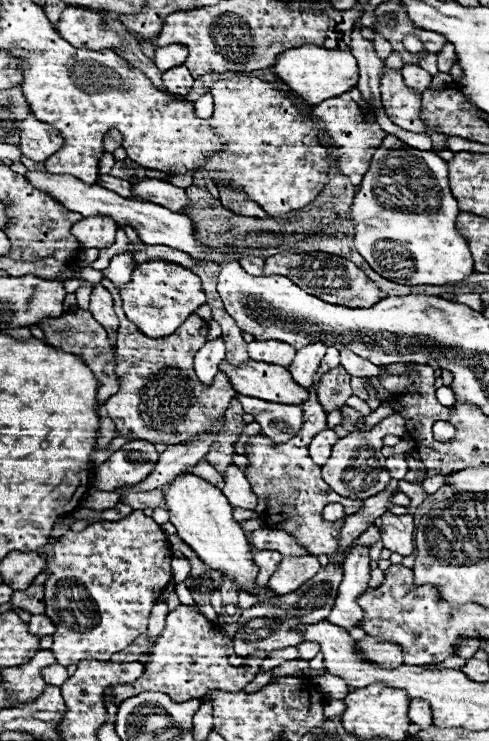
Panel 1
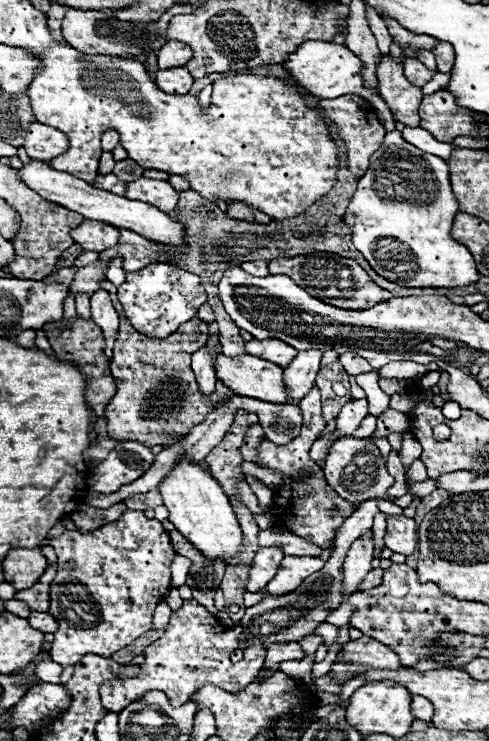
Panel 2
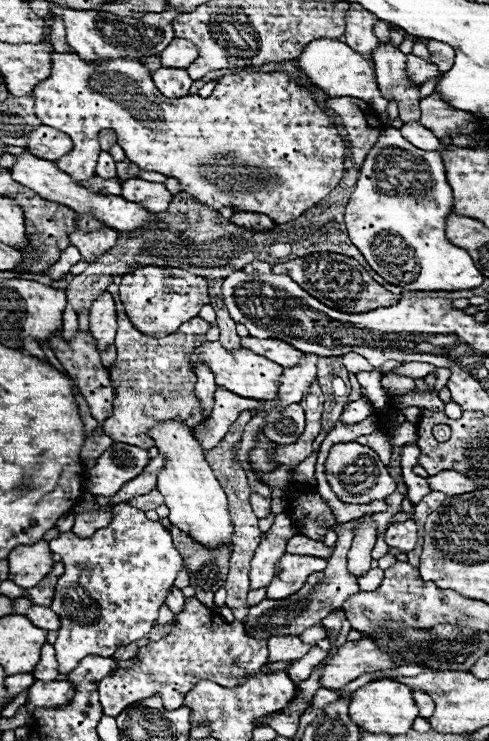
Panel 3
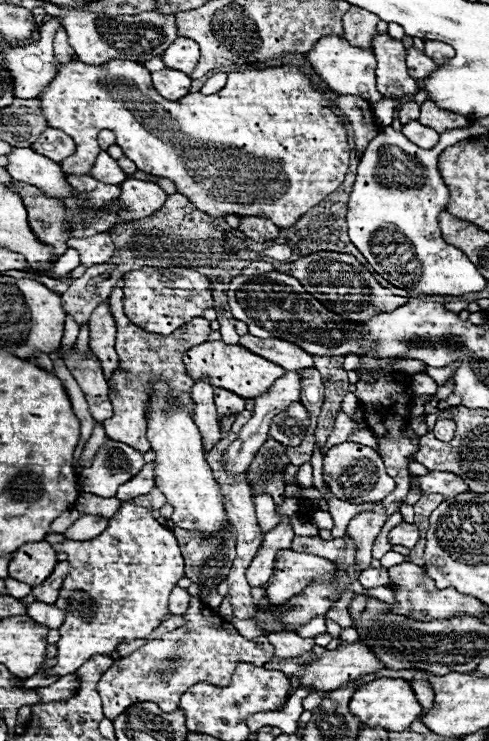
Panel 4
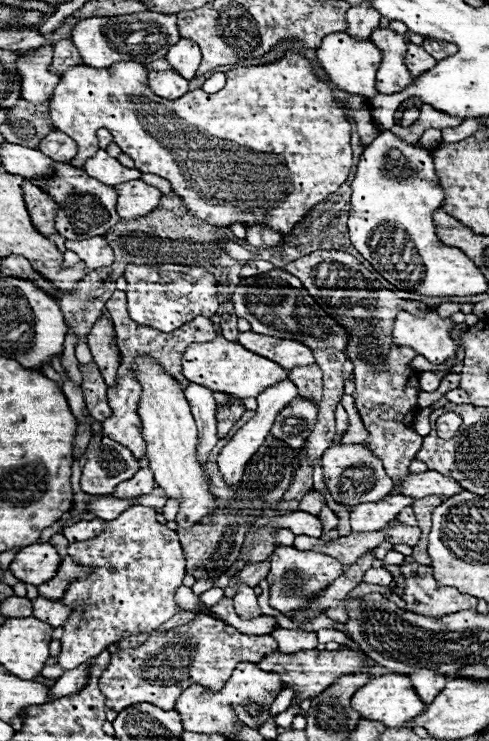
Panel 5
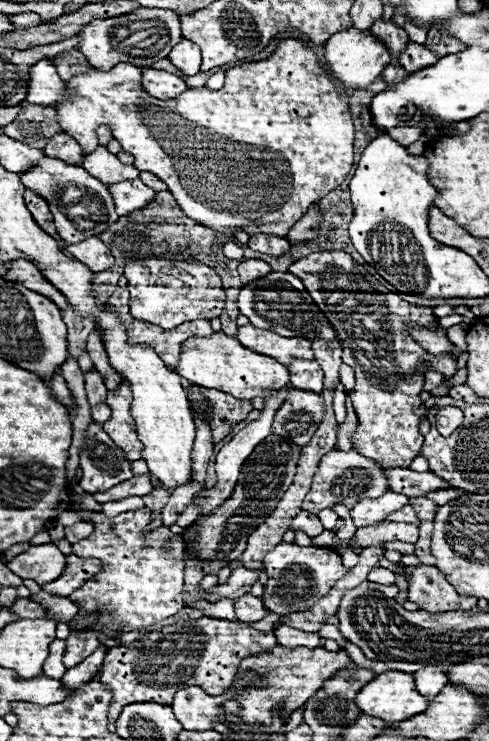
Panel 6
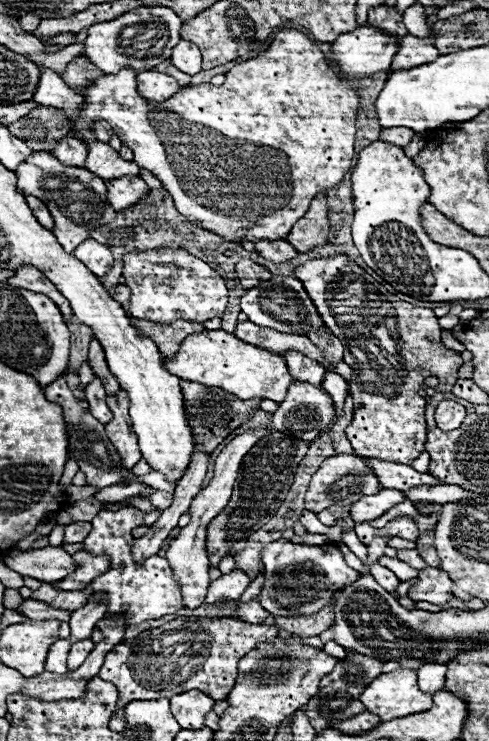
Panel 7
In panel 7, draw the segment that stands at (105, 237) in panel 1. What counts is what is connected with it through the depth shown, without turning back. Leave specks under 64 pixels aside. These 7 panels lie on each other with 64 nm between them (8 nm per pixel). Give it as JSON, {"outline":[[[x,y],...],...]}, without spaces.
{"outline":[[[88,238],[86,242],[82,242],[72,254],[80,262],[84,262],[90,268],[90,272],[94,272],[96,276],[104,276],[112,268],[112,264],[114,264],[112,252],[106,246],[94,242],[92,238]]]}

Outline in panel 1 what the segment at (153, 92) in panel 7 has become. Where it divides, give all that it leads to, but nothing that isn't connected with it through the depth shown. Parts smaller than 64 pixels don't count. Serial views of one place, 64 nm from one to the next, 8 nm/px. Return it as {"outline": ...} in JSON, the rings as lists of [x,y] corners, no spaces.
{"outline":[[[176,66],[176,68],[170,68],[170,70],[166,70],[162,74],[162,82],[164,82],[164,86],[168,88],[170,94],[186,96],[190,92],[190,88],[192,88],[194,78],[186,70],[186,66]]]}

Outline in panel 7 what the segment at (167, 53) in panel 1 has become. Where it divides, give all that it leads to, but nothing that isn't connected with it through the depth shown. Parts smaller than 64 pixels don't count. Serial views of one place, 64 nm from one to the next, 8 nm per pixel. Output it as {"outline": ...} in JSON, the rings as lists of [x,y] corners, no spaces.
{"outline":[[[180,40],[174,50],[172,50],[172,56],[170,56],[172,64],[186,72],[186,74],[198,74],[202,68],[200,68],[200,62],[202,62],[202,56],[200,56],[200,50],[198,46],[194,46],[194,42],[188,42],[188,40]]]}

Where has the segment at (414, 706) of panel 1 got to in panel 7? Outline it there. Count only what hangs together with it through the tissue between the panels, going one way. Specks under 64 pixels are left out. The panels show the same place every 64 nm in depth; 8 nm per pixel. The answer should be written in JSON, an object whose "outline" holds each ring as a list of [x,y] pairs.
{"outline":[[[426,664],[416,674],[418,674],[418,686],[420,686],[422,692],[436,694],[438,690],[444,688],[446,666],[442,666],[442,664]]]}

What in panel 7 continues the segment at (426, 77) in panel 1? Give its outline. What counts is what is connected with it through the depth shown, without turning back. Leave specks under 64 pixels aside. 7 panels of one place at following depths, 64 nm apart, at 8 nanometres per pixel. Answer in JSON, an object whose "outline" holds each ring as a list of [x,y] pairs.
{"outline":[[[406,36],[398,48],[398,54],[392,60],[392,70],[410,70],[414,66],[434,62],[438,58],[438,50],[432,46],[430,36],[424,40],[418,40],[416,36]]]}

